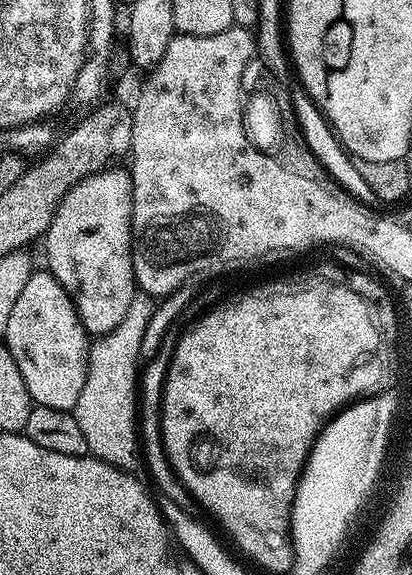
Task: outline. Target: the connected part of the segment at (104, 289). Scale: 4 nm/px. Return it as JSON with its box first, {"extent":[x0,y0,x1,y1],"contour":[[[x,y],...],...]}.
{"extent":[43,169,139,337],"contour":[[[106,169],[97,175],[92,175],[76,183],[63,197],[63,201],[51,221],[51,225],[46,229],[43,236],[43,244],[45,243],[45,259],[49,262],[46,263],[47,270],[59,281],[59,285],[63,285],[65,292],[72,297],[73,304],[77,307],[77,316],[80,317],[86,332],[93,337],[100,337],[111,333],[111,329],[115,329],[115,325],[119,325],[119,321],[123,321],[123,317],[127,317],[127,309],[131,306],[134,295],[138,294],[139,291],[137,280],[133,278],[133,253],[131,250],[133,245],[133,176],[128,170],[117,170],[118,169]]]}

